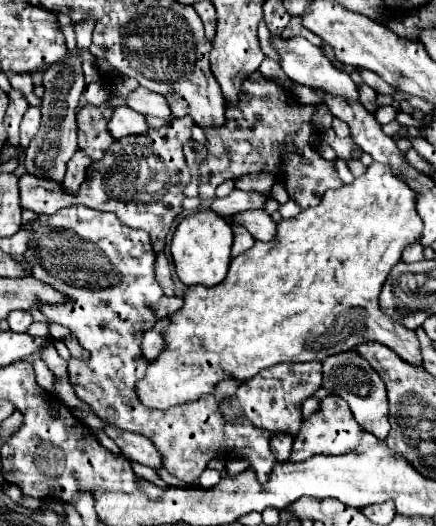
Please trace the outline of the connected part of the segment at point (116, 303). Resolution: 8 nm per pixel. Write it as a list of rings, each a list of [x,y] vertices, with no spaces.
[[[83,205],[65,207],[55,215],[39,215],[27,229],[37,231],[25,253],[31,275],[69,295],[67,305],[45,305],[41,311],[49,321],[69,327],[79,345],[91,353],[87,363],[69,363],[69,381],[77,397],[89,403],[93,413],[107,423],[149,437],[163,455],[165,469],[185,483],[197,481],[211,459],[245,459],[257,479],[267,483],[273,463],[277,463],[269,445],[273,433],[245,421],[229,423],[217,411],[217,403],[233,395],[241,385],[237,379],[221,381],[213,395],[165,411],[145,407],[137,397],[135,385],[151,365],[141,353],[141,341],[145,331],[157,323],[153,303],[163,297],[153,275],[155,253],[149,235],[129,229],[113,213],[101,213]]]

